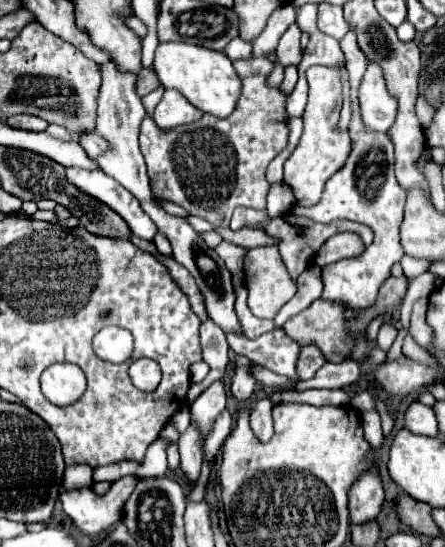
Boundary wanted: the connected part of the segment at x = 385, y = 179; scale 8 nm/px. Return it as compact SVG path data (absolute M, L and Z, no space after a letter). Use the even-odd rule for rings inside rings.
M349 31L341 41L341 51L345 53L345 67L349 73L351 83L351 120L348 125L348 133L353 139L353 151L349 153L349 159L343 167L343 171L337 171L325 185L323 197L313 207L293 207L295 215L305 215L315 221L335 221L335 219L349 219L363 223L373 229L375 239L373 243L359 255L351 259L341 259L337 263L331 263L323 267L323 299L329 301L341 301L349 307L345 313L347 319L353 317L353 311L371 307L375 303L377 291L381 283L391 275L391 267L399 263L403 257L403 247L399 241L399 227L403 221L403 207L405 207L405 191L399 187L395 173L393 173L393 145L385 133L365 133L359 117L359 103L357 103L357 89L361 83L361 77L367 69L367 59L357 47L357 37L353 31Z

